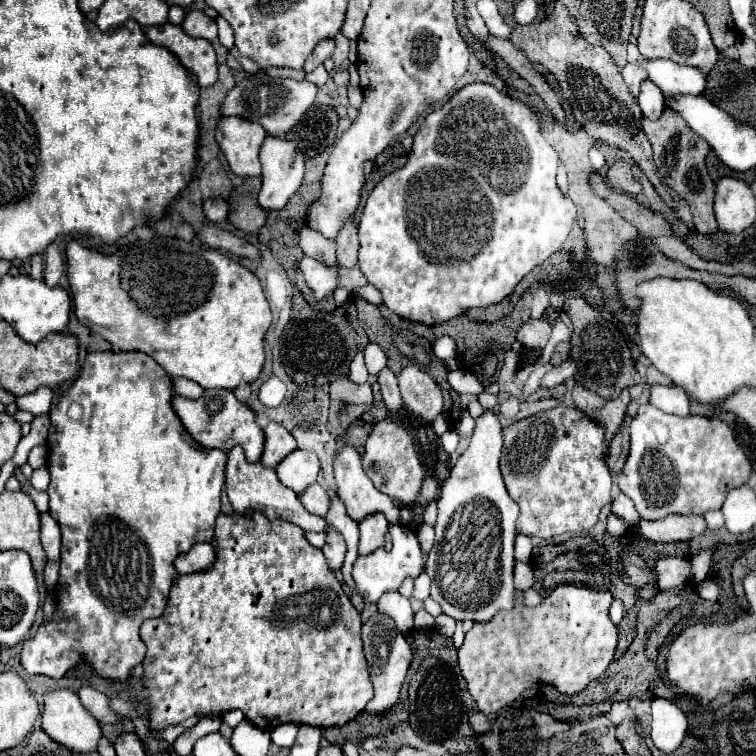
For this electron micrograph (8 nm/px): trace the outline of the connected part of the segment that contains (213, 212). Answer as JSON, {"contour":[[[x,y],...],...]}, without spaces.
{"contour":[[[210,197],[204,201],[204,215],[210,223],[218,223],[224,221],[228,215],[228,203],[222,197]]]}

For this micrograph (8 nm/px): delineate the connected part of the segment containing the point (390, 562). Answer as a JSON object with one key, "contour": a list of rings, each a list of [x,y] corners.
{"contour":[[[400,525],[400,527],[390,527],[390,533],[392,533],[392,549],[390,551],[380,549],[366,557],[358,557],[354,563],[352,577],[356,581],[358,593],[362,595],[362,599],[366,603],[376,603],[382,597],[382,593],[386,593],[386,591],[398,591],[406,577],[416,579],[424,571],[422,551],[420,551],[414,531]]]}

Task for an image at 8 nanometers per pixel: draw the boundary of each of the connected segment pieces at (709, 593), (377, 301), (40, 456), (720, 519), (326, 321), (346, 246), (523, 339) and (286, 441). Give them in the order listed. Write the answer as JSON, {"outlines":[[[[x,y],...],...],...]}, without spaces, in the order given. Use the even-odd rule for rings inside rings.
{"outlines":[[[[712,579],[702,581],[702,583],[696,587],[696,591],[698,591],[698,595],[700,595],[702,599],[708,599],[708,601],[718,601],[718,593],[720,593],[720,589],[718,589],[718,585],[716,585]]],[[[372,285],[360,287],[360,289],[356,289],[354,293],[356,293],[356,295],[362,295],[364,299],[368,299],[368,301],[370,301],[370,303],[374,303],[374,305],[382,305],[382,303],[384,303],[384,301],[382,301],[380,291],[378,291],[376,287],[372,287]]],[[[38,445],[38,447],[34,447],[30,453],[28,453],[28,465],[32,467],[32,469],[38,469],[38,467],[42,467],[42,465],[46,465],[46,449],[44,449],[44,445]]],[[[706,511],[704,513],[704,517],[706,517],[706,523],[708,523],[708,529],[720,529],[720,527],[724,527],[724,515],[722,515],[722,511]]],[[[294,289],[292,319],[284,327],[282,347],[280,347],[282,365],[294,383],[322,385],[348,375],[348,365],[352,357],[356,355],[358,349],[364,349],[364,347],[366,347],[366,333],[358,323],[356,307],[352,301],[348,301],[346,307],[336,309],[334,313],[322,313],[322,311],[314,311],[302,299],[300,291]]],[[[350,219],[344,229],[340,231],[338,239],[338,263],[340,267],[356,267],[358,263],[358,227],[356,227],[356,219]]],[[[528,319],[528,321],[520,327],[516,339],[518,339],[522,345],[526,345],[526,347],[544,349],[544,345],[546,345],[548,339],[550,339],[550,331],[552,331],[552,329],[550,329],[550,323],[548,323],[546,319]]],[[[268,423],[264,427],[264,453],[260,463],[264,463],[266,467],[276,467],[276,463],[280,463],[280,459],[290,455],[294,449],[296,441],[284,427],[280,427],[278,423]]]]}

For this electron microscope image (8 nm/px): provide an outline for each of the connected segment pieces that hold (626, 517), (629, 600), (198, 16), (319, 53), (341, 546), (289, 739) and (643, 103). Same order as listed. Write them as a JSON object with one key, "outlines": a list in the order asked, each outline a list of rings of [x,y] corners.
{"outlines":[[[[622,493],[614,497],[614,501],[612,501],[612,513],[616,517],[620,517],[628,527],[632,527],[632,525],[636,525],[640,521],[640,515],[638,515],[632,499],[624,497]]],[[[612,571],[610,577],[612,577],[612,583],[610,583],[610,593],[612,593],[612,597],[614,597],[614,599],[620,599],[620,601],[624,603],[624,609],[630,611],[630,607],[632,607],[632,605],[636,603],[636,599],[638,599],[636,589],[634,589],[632,585],[624,583],[622,577],[620,577],[618,573],[614,573],[614,571]]],[[[190,9],[186,13],[186,19],[182,23],[182,29],[190,37],[200,37],[200,39],[208,39],[208,41],[214,41],[218,37],[216,21],[210,19],[204,11],[198,11],[198,9]]],[[[324,39],[324,41],[320,41],[320,43],[316,45],[316,49],[312,51],[312,55],[306,59],[306,63],[304,63],[304,71],[310,73],[314,67],[322,65],[324,59],[332,57],[332,51],[334,51],[334,41],[332,41],[332,39]]],[[[326,525],[326,533],[328,533],[328,539],[326,539],[324,547],[322,547],[322,553],[326,555],[330,569],[336,571],[336,569],[342,567],[344,553],[346,553],[346,541],[332,525]]],[[[286,723],[286,725],[276,727],[270,733],[270,739],[278,747],[292,747],[294,745],[294,739],[296,739],[296,733],[298,733],[298,727],[294,723]]],[[[646,79],[642,83],[642,89],[640,89],[640,95],[638,95],[638,103],[640,103],[640,109],[642,113],[648,117],[648,119],[658,119],[664,111],[664,99],[662,99],[662,91],[650,81]]]]}

